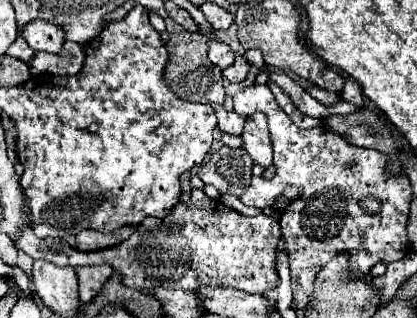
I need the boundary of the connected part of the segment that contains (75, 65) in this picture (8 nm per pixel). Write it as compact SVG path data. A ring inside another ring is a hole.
M66 41L62 51L58 55L54 53L34 53L30 59L30 75L58 75L58 77L70 77L80 71L84 63L84 51L82 45L74 41Z

